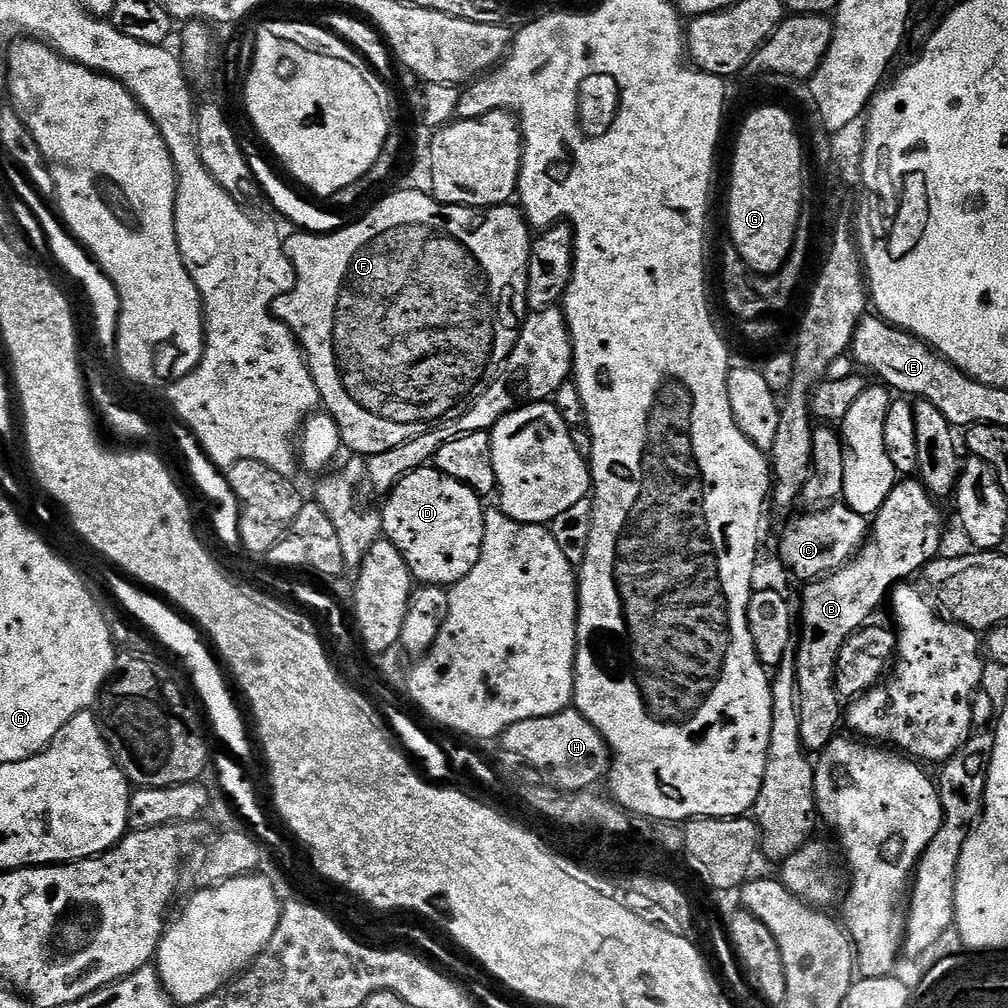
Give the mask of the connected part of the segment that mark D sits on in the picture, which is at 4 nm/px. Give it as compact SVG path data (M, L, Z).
M425 466L414 470L396 483L396 487L387 493L388 500L382 507L382 536L402 554L417 585L439 584L451 586L466 578L480 557L482 538L484 537L484 509L481 497L475 490L462 482L442 474L435 466Z

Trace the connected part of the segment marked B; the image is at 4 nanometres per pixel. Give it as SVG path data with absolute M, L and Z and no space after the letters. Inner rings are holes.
M904 478L892 487L886 502L877 510L870 524L870 535L855 558L836 572L821 576L807 585L804 601L798 606L798 647L794 652L796 662L796 695L800 706L800 733L805 749L819 754L828 743L837 739L836 727L842 724L842 700L836 694L836 659L842 646L852 633L869 623L868 615L889 599L897 584L913 579L912 575L923 570L931 560L941 555L940 543L944 540L944 516L933 496L916 478Z

